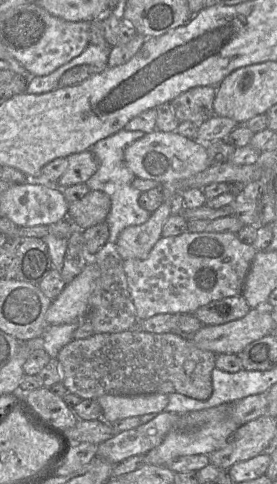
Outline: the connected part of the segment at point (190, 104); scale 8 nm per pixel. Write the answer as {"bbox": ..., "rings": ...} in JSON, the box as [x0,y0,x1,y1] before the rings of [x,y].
{"bbox":[170,86,216,125],"rings":[[[197,86],[187,90],[173,99],[170,104],[174,115],[179,122],[190,121],[200,125],[215,116],[213,103],[216,94],[216,86]]]}

